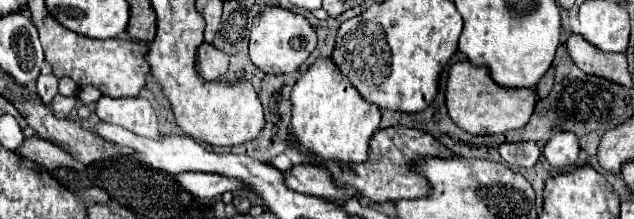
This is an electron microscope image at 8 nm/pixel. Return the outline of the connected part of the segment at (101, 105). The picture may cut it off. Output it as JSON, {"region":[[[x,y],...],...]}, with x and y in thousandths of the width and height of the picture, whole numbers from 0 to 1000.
{"region":[[[162,438],[150,475],[150,521],[169,566],[200,584],[229,630],[254,639],[244,502],[235,475],[235,457],[229,457],[222,438],[216,438],[216,447]]]}

